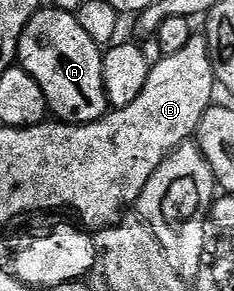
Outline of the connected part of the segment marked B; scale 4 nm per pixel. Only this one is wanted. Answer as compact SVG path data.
M194 34L178 54L161 56L149 67L146 86L142 86L142 94L138 94L130 106L109 111L93 124L35 124L32 128L36 132L36 214L46 213L47 208L76 208L80 216L96 216L100 226L117 223L121 219L120 211L139 201L154 170L181 144L197 135L205 114L214 104L212 91L217 88L207 39Z

